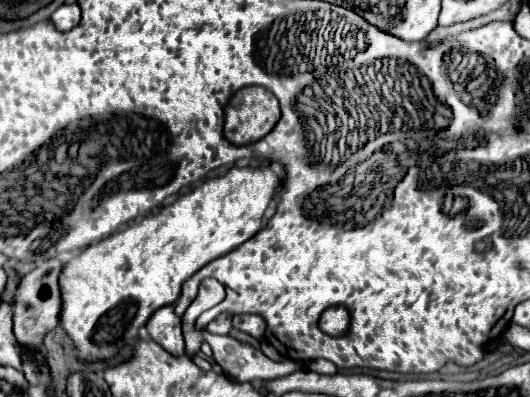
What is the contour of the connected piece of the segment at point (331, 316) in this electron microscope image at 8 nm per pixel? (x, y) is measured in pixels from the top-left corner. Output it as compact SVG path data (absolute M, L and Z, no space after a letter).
M344 305L328 307L320 317L320 329L324 329L324 333L328 335L338 337L348 331L348 321L350 321L350 313L346 311Z

